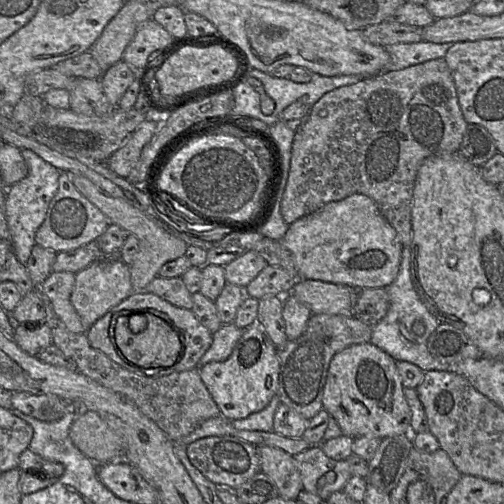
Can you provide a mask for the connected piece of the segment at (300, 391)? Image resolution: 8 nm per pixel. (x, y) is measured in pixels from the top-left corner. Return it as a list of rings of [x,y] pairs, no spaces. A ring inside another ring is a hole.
[[[312,314],[301,336],[278,348],[280,372],[277,396],[280,402],[311,420],[323,409],[323,390],[334,355],[350,345],[370,342],[371,335],[372,327],[354,316]]]

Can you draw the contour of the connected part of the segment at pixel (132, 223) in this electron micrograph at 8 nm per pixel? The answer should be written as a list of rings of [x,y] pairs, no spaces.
[[[69,174],[77,190],[107,216],[110,223],[120,226],[127,233],[134,234],[138,239],[138,253],[129,266],[132,292],[143,292],[149,283],[158,276],[160,268],[167,262],[185,255],[188,245],[183,240],[169,234],[156,225],[139,209],[121,198],[115,198],[100,190],[88,178]]]

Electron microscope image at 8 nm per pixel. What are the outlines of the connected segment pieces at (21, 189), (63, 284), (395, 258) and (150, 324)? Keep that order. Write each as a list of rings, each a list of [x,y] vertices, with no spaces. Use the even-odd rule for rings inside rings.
[[[21,149],[21,155],[27,163],[28,174],[22,180],[7,188],[4,214],[13,241],[15,255],[20,263],[25,265],[35,245],[36,232],[43,223],[49,203],[57,192],[58,178],[61,171],[30,149]]]
[[[51,272],[41,285],[53,309],[66,328],[73,333],[86,333],[87,329],[71,303],[71,294],[76,273]]]
[[[352,194],[342,200],[327,203],[318,211],[296,220],[289,225],[279,242],[292,254],[299,279],[342,284],[355,290],[385,288],[396,279],[400,270],[402,244],[399,236],[380,213],[376,203],[363,194]]]
[[[135,313],[136,315],[134,317],[121,316],[117,319],[114,332],[117,347],[123,353],[125,358],[136,366],[142,368],[160,368],[172,366],[177,361],[178,356],[181,355],[181,341],[178,334],[165,320],[152,313]],[[140,316],[144,316],[147,320],[146,327],[142,331],[134,333],[129,327],[130,318],[137,318]]]

